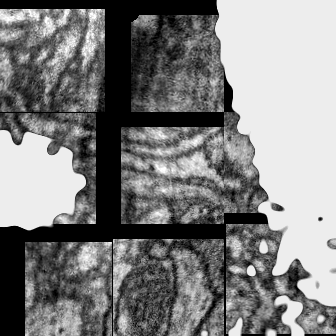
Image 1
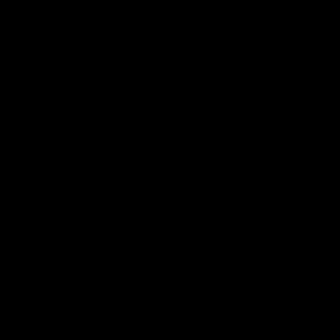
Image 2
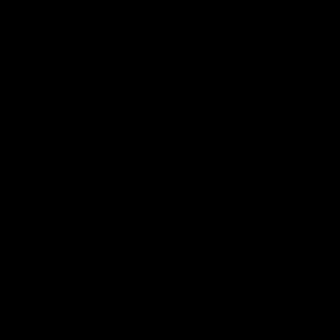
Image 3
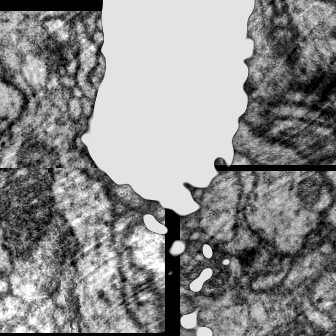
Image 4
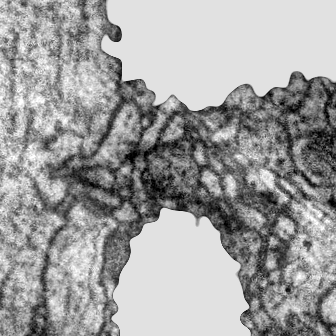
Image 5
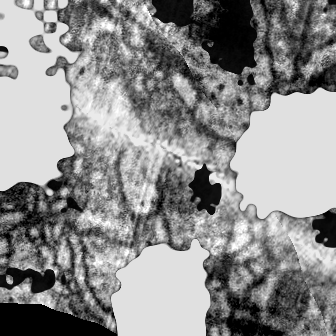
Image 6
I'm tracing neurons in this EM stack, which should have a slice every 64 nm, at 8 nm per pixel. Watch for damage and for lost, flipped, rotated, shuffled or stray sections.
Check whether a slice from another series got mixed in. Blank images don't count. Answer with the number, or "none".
none

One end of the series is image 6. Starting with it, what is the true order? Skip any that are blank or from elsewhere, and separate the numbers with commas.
6, 1, 4, 5

